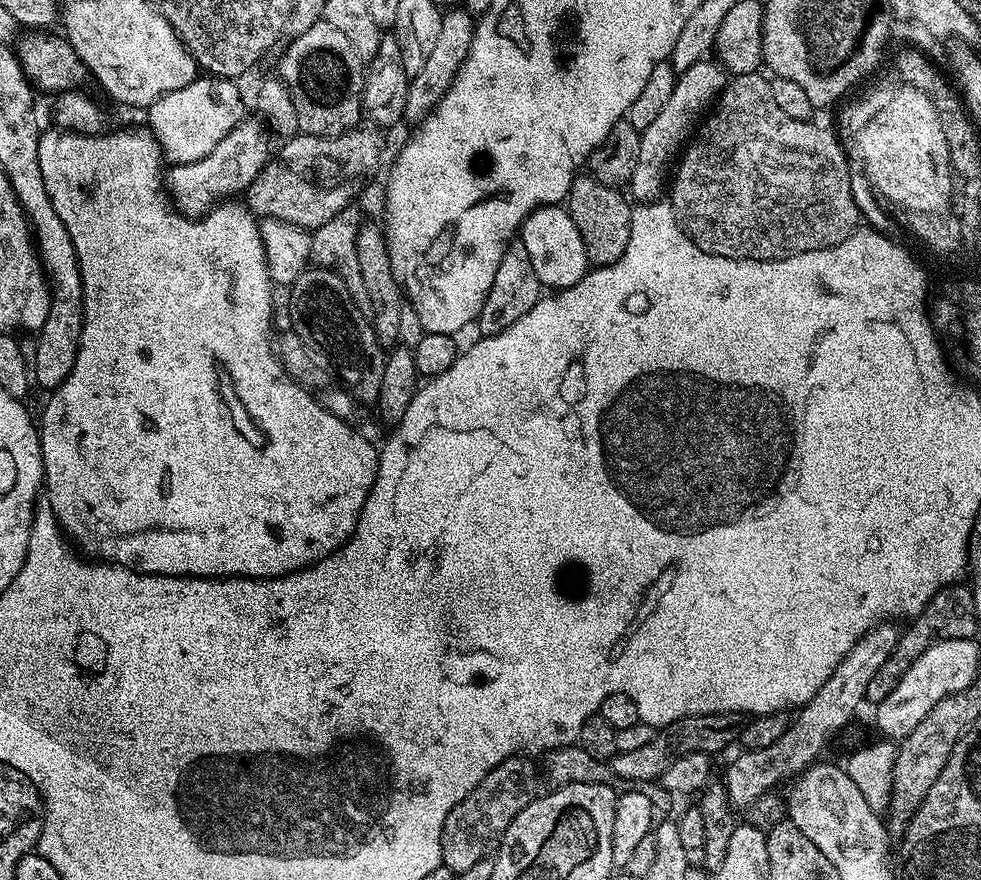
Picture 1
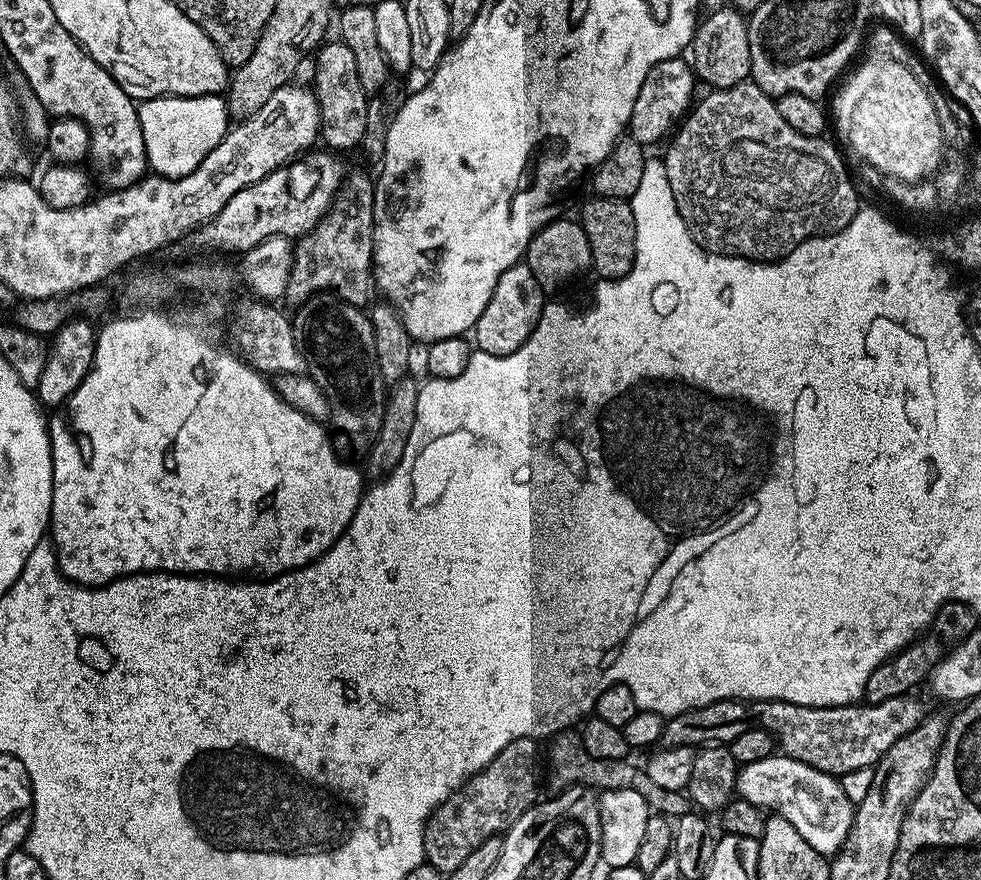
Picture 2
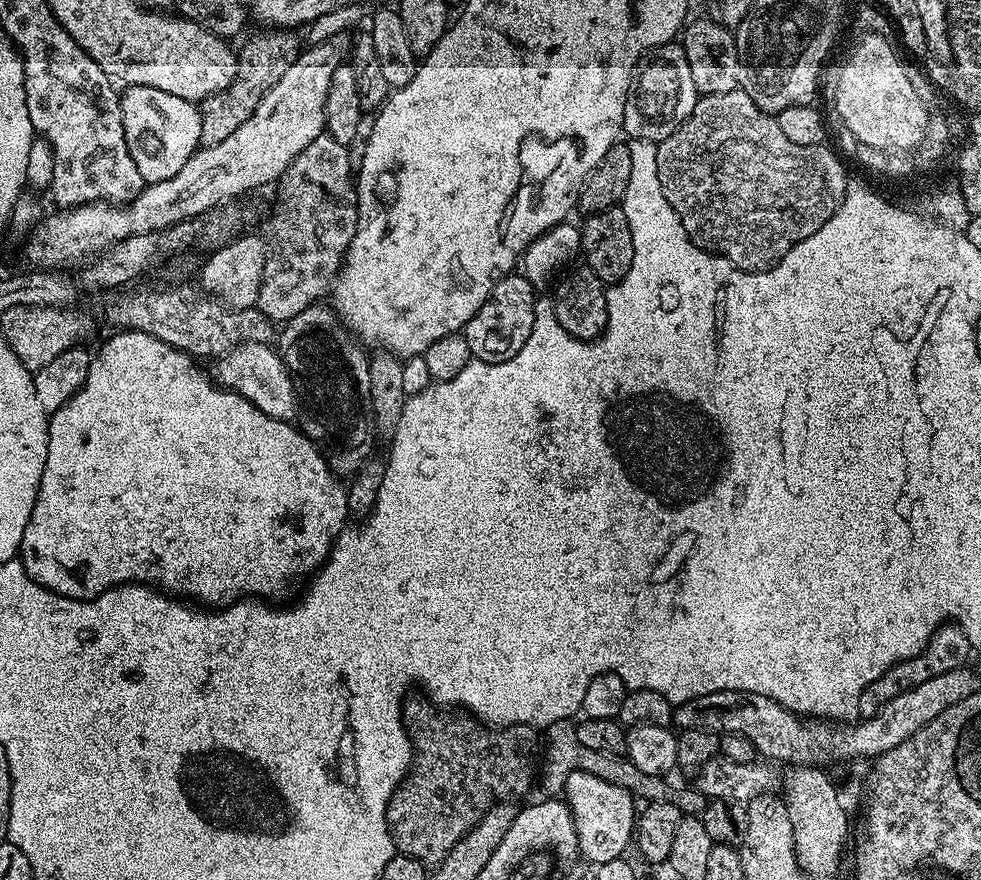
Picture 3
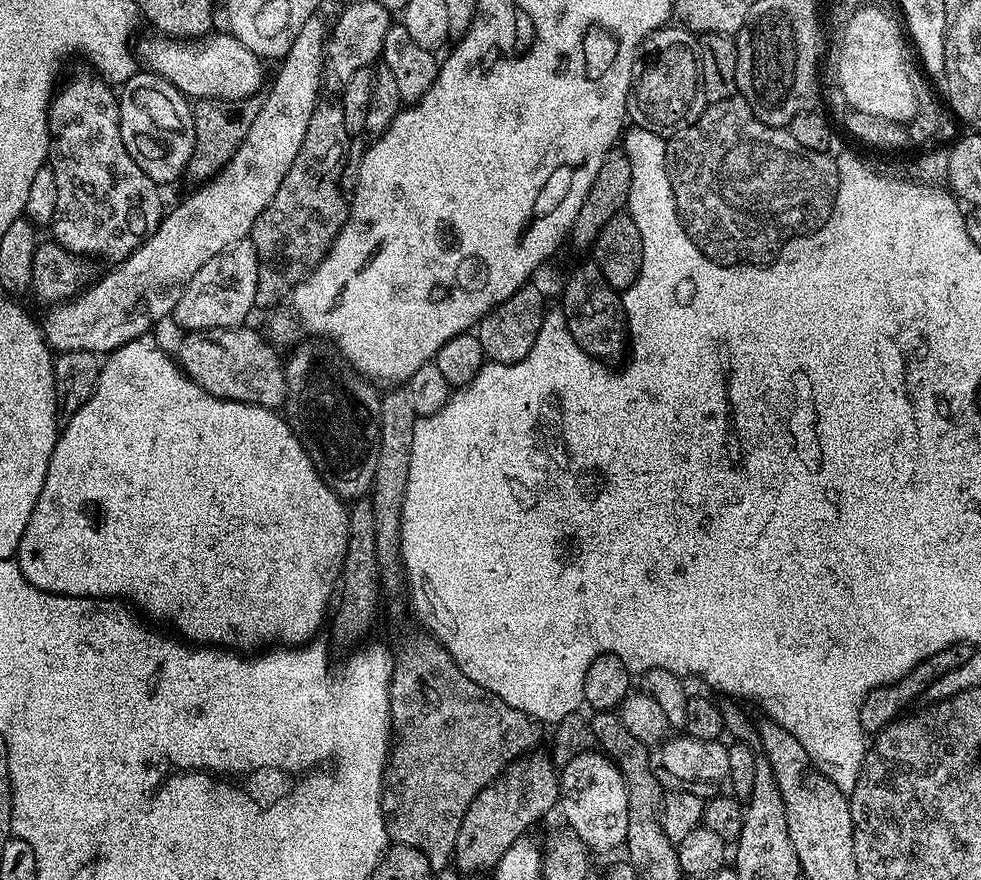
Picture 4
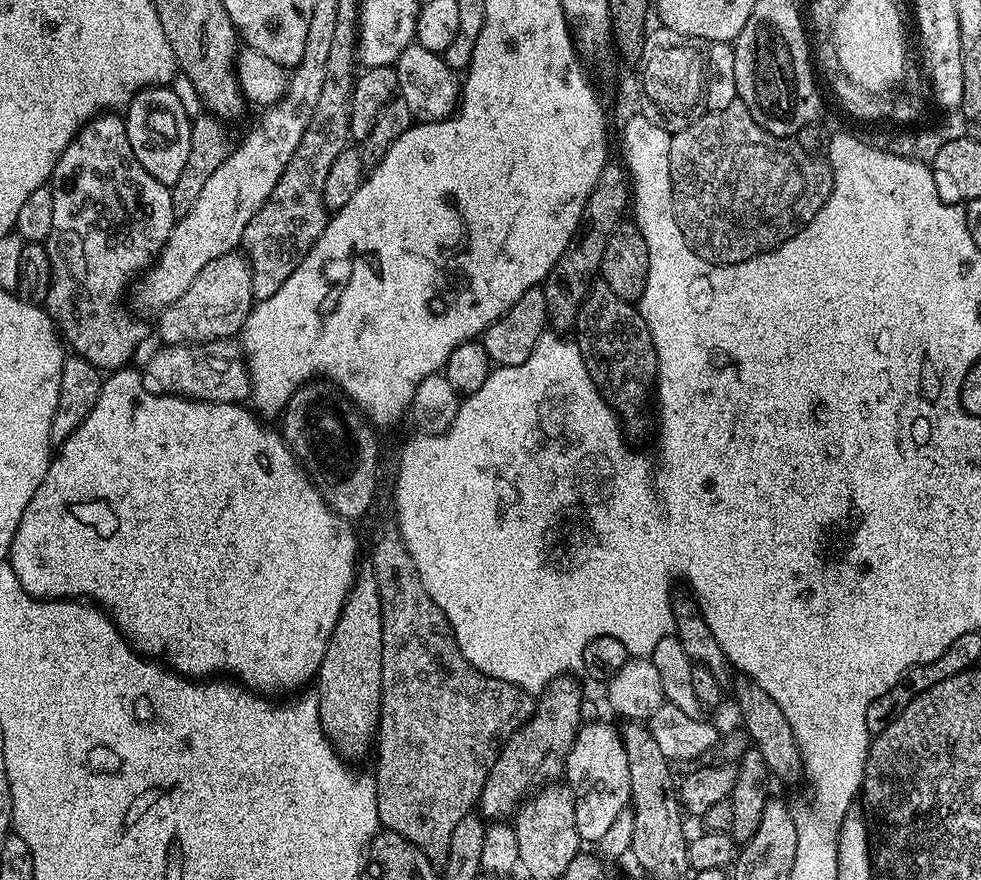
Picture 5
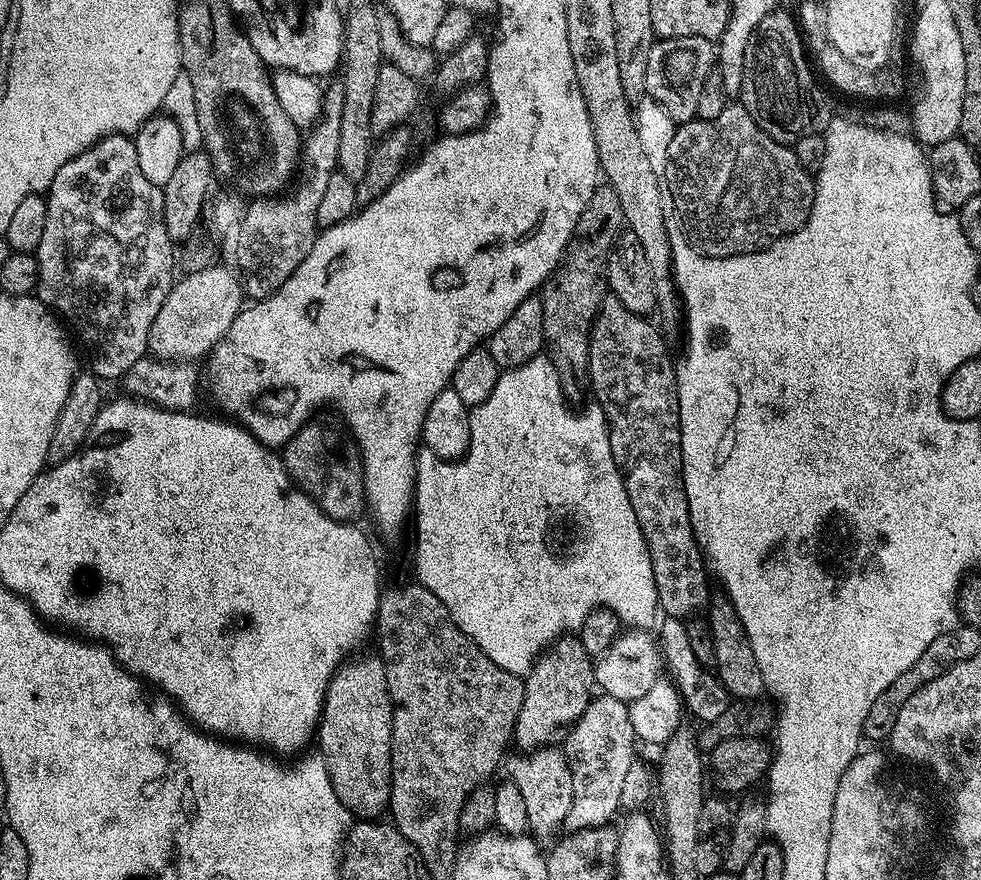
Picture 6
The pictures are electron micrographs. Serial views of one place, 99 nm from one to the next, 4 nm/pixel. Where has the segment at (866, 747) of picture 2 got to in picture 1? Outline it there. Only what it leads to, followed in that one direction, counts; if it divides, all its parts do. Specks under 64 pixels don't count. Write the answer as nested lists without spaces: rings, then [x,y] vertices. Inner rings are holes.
[[[715,712],[705,716],[682,718],[678,722],[667,724],[664,728],[659,729],[648,745],[625,753],[617,751],[610,761],[612,773],[615,779],[620,782],[621,780],[632,780],[632,782],[659,781],[662,773],[687,752],[715,754],[715,752],[722,751],[727,744],[735,745],[740,739],[741,727],[741,717],[735,712]]]

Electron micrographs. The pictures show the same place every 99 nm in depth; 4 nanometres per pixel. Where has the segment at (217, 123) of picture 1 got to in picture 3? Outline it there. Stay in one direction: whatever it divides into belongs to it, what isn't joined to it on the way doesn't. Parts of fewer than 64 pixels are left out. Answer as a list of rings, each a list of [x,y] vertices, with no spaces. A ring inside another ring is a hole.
[[[129,84],[123,89],[120,105],[128,149],[148,184],[174,178],[201,147],[204,118],[193,101],[154,90],[154,86]]]

